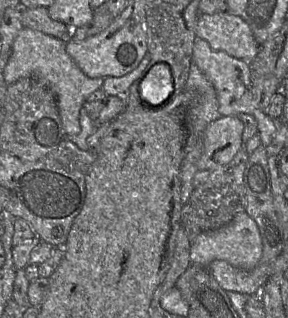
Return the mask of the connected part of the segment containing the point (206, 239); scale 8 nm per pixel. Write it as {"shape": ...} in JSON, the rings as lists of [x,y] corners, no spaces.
{"shape":[[[246,213],[237,214],[225,226],[199,234],[190,244],[190,262],[207,268],[215,260],[223,260],[232,266],[251,271],[259,265],[263,245],[257,223]]]}

